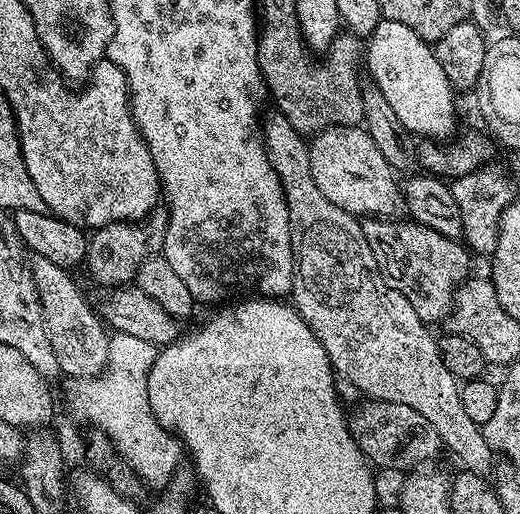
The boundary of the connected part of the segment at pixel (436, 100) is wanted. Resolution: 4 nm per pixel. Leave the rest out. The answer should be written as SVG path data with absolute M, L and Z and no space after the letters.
M386 18L381 19L367 38L363 60L368 77L370 74L371 82L383 92L400 123L414 135L422 134L420 137L425 140L452 139L457 126L458 95L443 72L443 64L439 64L436 49L411 32L407 24Z

